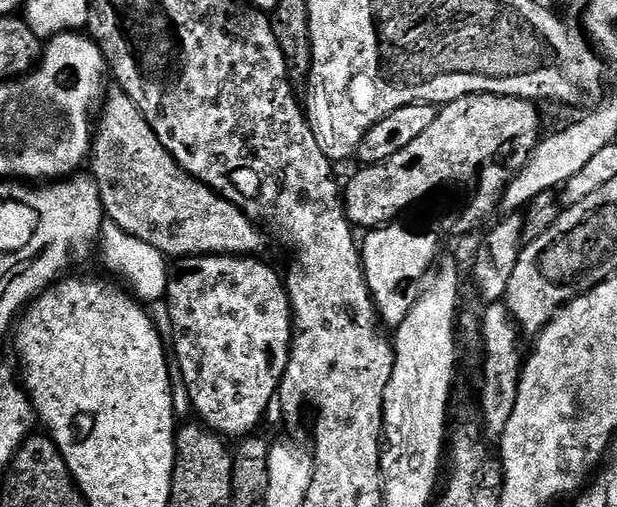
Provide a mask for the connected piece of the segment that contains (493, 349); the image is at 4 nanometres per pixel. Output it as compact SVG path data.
M506 303L489 304L482 310L484 312L481 312L480 335L481 345L483 344L483 389L479 392L479 408L483 411L481 428L490 439L497 440L503 436L505 426L509 426L513 406L517 406L521 371L521 356L520 360L518 356L521 332L512 320Z

